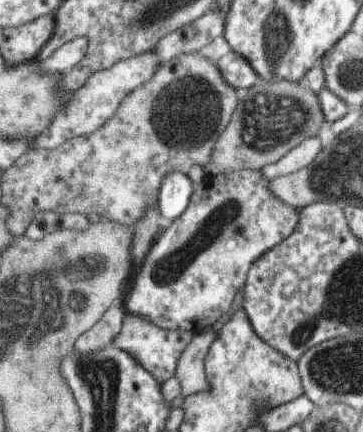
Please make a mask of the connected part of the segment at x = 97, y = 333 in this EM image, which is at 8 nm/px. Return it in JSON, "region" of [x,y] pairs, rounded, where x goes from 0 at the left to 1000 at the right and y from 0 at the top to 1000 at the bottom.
{"region":[[[314,704],[270,736],[270,743],[256,755],[248,755],[245,764],[218,775],[198,799],[215,822],[262,815],[306,799],[309,782],[320,782],[333,762],[333,743],[347,727],[342,718],[336,706]]]}

